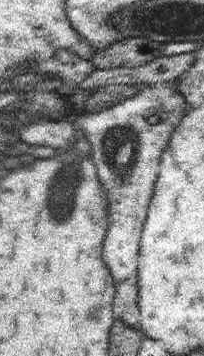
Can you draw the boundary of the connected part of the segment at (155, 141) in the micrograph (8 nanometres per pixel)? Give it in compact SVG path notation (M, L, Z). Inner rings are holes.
M176 80L146 84L136 95L109 108L89 114L77 111L74 116L78 129L84 131L92 145L92 159L107 199L107 230L102 242L102 257L116 288L113 314L134 327L139 337L137 261L141 233L155 190L162 154L187 107L179 89L174 89Z

